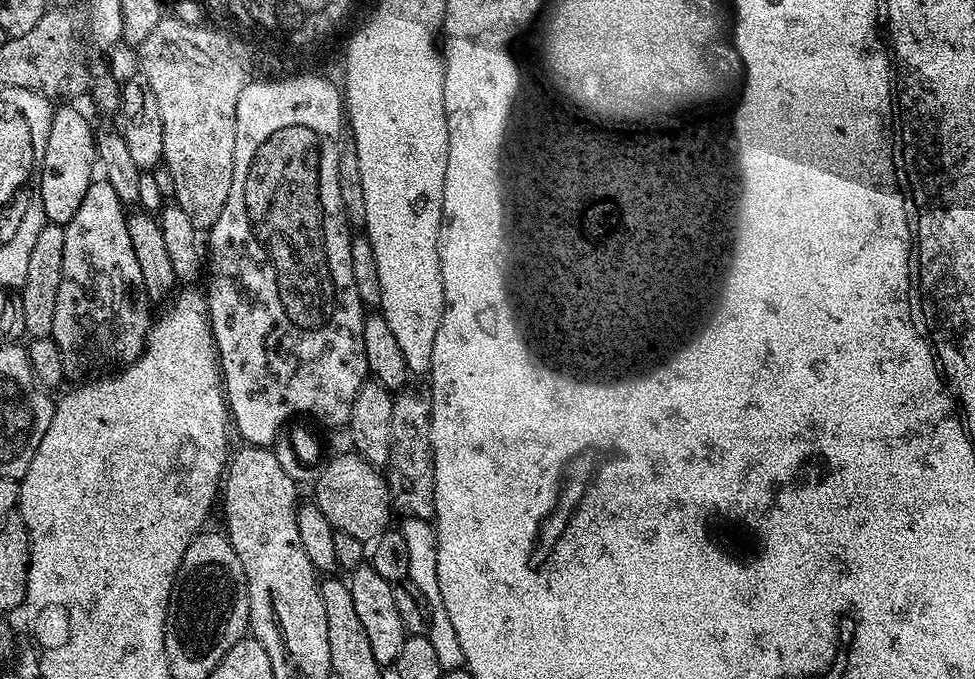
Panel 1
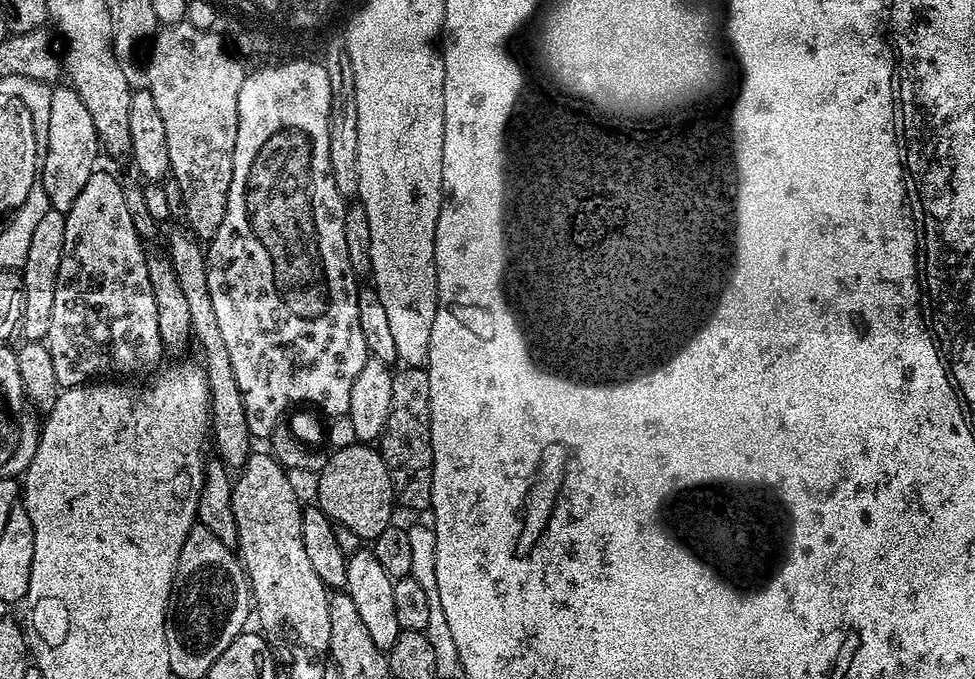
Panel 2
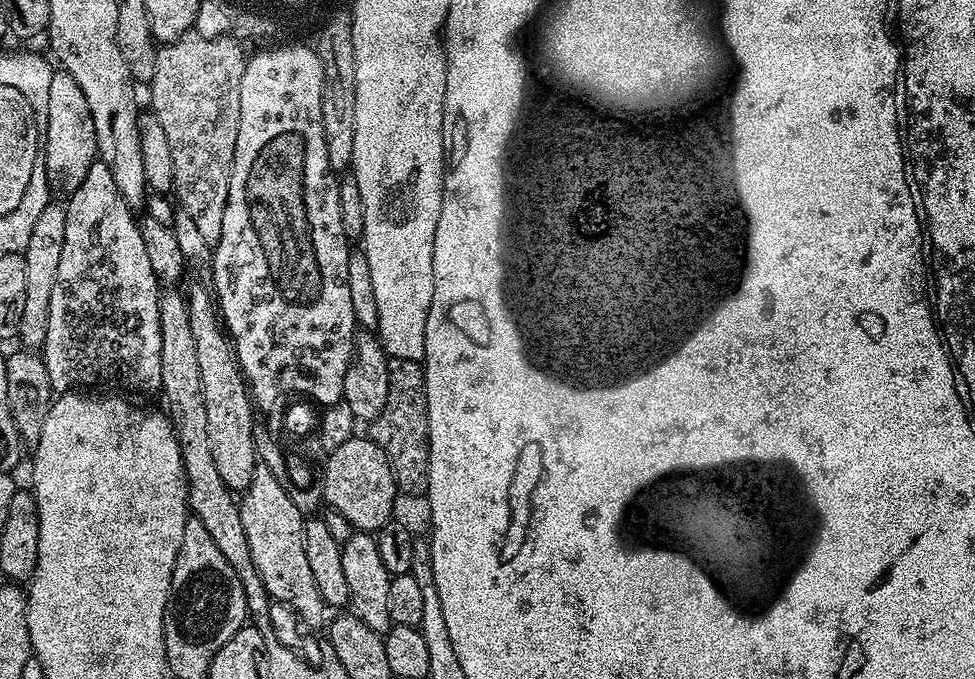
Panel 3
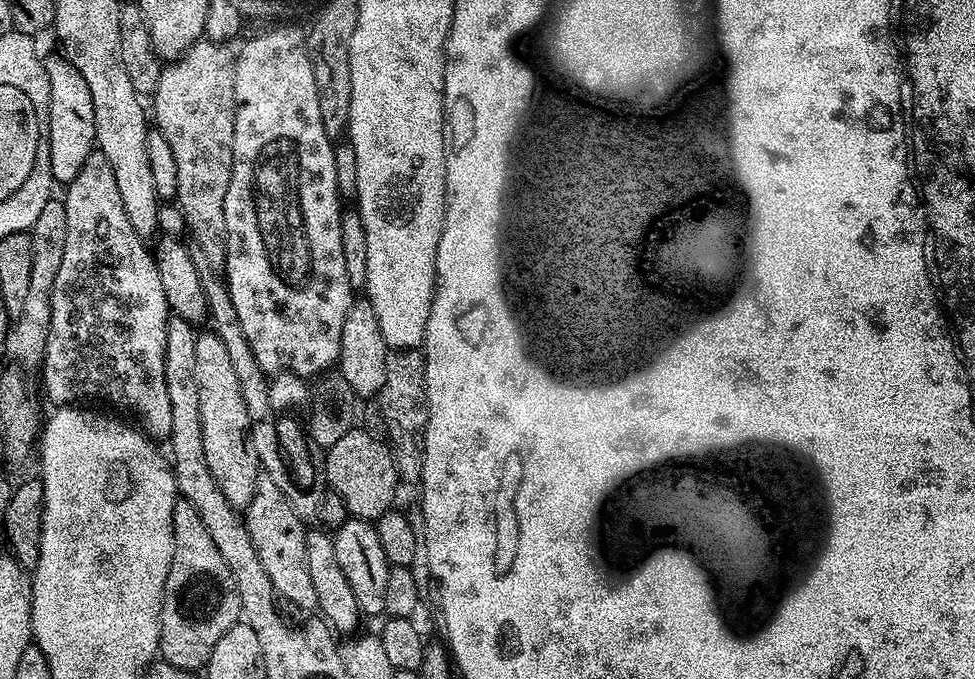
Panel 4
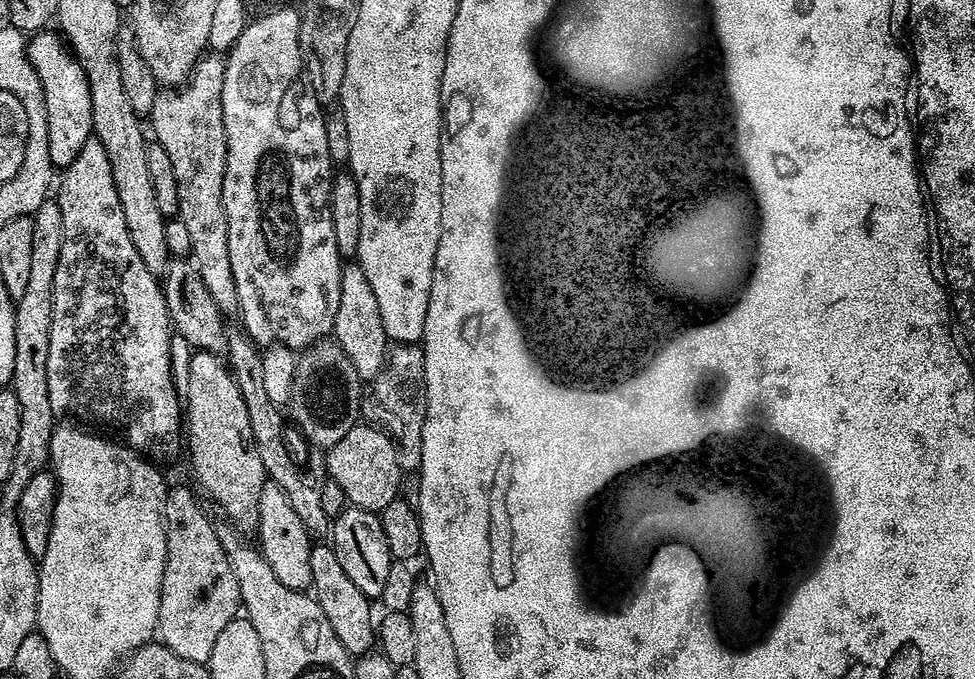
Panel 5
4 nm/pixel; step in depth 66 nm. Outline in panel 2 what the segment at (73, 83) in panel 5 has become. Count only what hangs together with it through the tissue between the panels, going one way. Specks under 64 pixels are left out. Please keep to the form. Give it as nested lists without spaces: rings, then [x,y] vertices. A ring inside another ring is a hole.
[[[60,86],[52,88],[52,97],[46,105],[48,148],[46,144],[42,152],[42,163],[38,168],[38,183],[46,190],[49,209],[66,214],[70,210],[70,206],[74,206],[74,198],[78,198],[78,194],[82,194],[82,186],[86,186],[86,182],[90,182],[90,174],[97,171],[96,155],[101,155],[102,149],[98,134],[94,130],[94,118],[90,118],[90,110],[86,110],[86,102],[82,102],[82,98],[76,93],[75,88],[71,86],[58,87]]]

